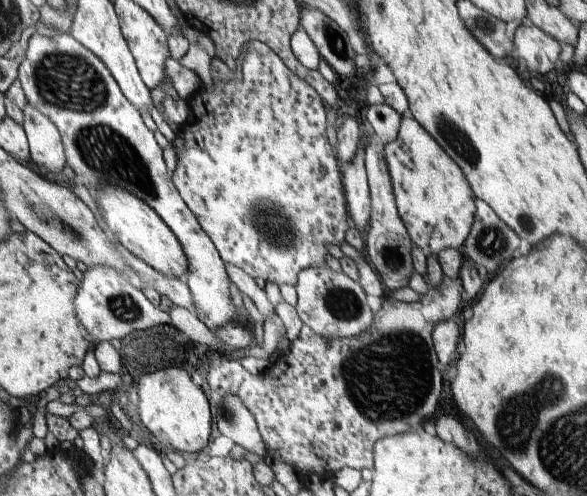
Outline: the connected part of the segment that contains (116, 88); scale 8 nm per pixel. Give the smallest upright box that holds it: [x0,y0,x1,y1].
[18,29,236,331]

